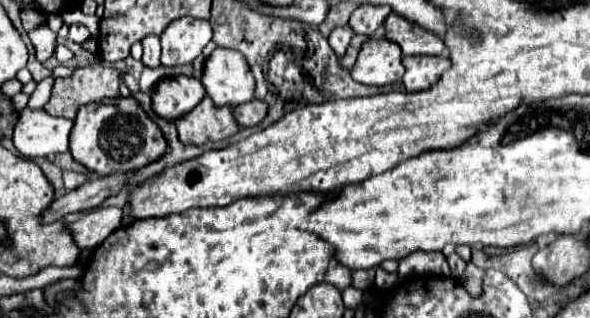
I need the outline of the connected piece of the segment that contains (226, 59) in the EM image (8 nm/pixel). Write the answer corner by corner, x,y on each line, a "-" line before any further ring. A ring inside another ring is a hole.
216,47
204,63
202,85
214,105
236,107
254,97
254,77
242,53

